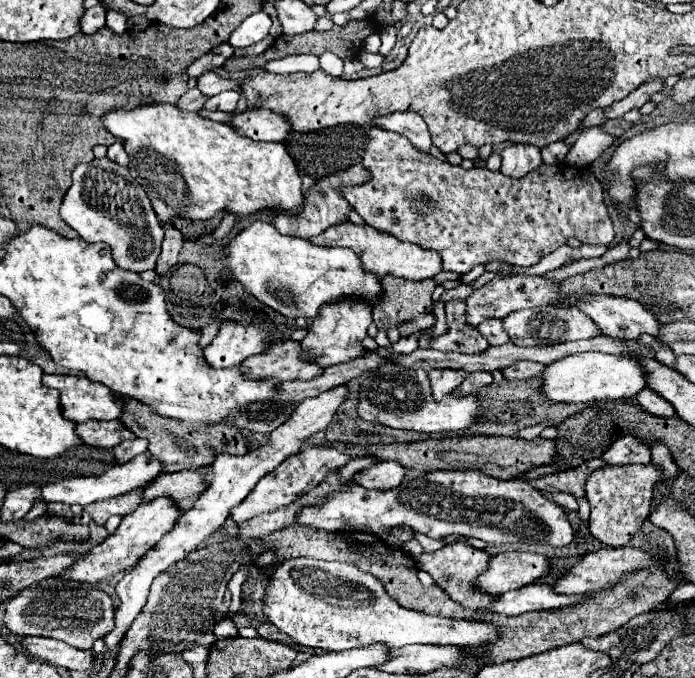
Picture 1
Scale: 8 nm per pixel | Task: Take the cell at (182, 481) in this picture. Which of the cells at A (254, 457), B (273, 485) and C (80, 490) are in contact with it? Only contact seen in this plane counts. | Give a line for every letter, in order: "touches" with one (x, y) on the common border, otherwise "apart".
A: touches (199, 495)
B: apart
C: touches (153, 481)

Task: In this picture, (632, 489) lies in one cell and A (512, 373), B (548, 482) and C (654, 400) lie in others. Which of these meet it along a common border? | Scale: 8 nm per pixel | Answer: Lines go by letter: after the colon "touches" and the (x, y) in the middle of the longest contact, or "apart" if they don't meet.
A: apart
B: touches (588, 478)
C: apart

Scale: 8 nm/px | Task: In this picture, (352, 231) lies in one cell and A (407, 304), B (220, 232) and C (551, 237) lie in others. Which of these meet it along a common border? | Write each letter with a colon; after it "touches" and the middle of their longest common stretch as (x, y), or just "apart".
A: touches (406, 278)
B: apart
C: touches (408, 241)

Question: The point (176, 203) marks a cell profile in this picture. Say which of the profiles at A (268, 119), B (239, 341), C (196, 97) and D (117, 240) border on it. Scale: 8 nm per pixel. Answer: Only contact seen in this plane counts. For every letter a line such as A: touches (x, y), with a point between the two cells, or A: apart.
A: touches (250, 137)
B: apart
C: touches (184, 110)
D: touches (140, 185)

